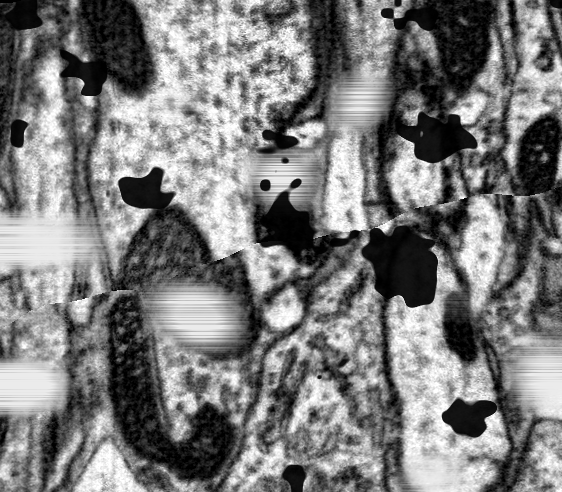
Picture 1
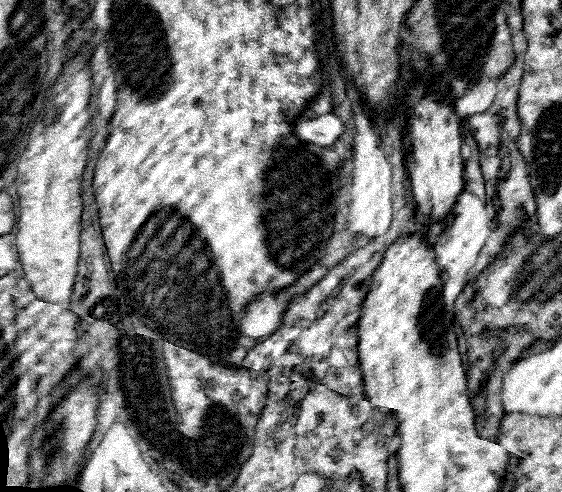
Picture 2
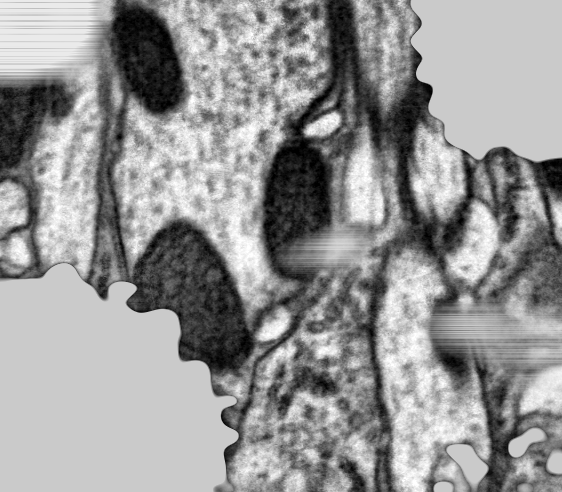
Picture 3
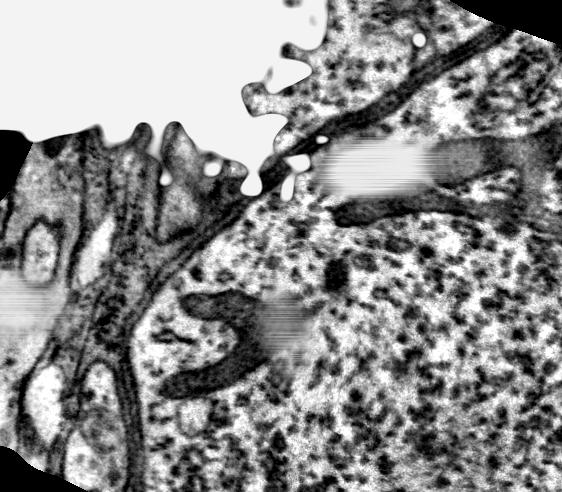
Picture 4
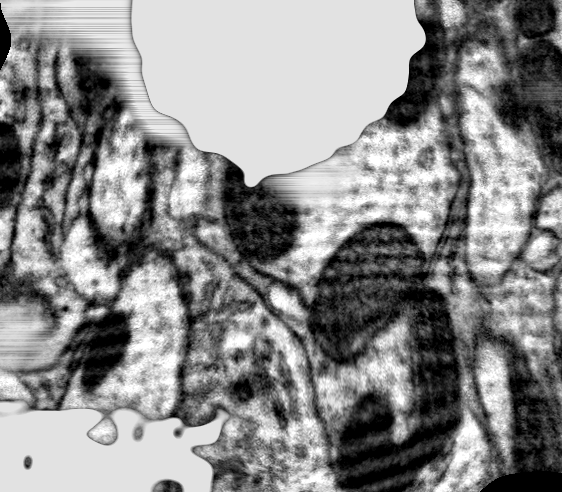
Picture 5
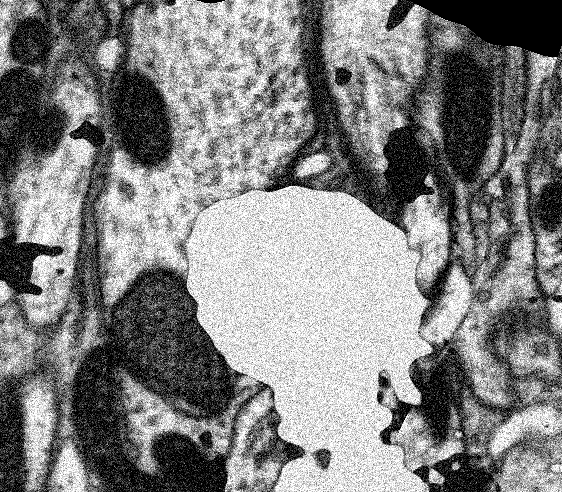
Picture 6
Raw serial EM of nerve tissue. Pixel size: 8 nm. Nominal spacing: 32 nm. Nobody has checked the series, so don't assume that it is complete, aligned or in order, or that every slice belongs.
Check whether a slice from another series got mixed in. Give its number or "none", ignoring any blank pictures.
4

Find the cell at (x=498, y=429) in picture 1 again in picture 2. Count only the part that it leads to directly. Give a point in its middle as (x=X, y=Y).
(x=453, y=460)

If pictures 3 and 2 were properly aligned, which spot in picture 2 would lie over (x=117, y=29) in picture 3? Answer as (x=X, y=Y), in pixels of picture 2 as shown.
(x=113, y=31)

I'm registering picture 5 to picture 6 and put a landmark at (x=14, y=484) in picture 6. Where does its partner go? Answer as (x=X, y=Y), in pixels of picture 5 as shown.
(x=520, y=449)

